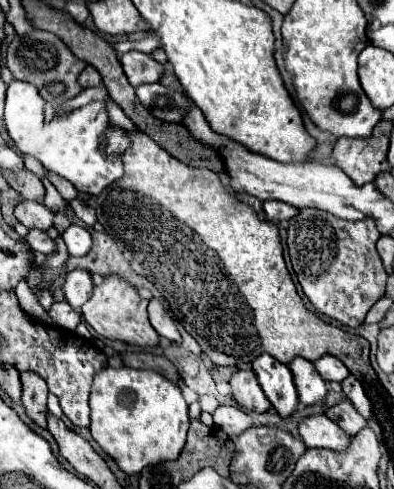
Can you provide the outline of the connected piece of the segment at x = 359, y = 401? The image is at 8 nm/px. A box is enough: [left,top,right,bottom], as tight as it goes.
[341,376,373,418]

